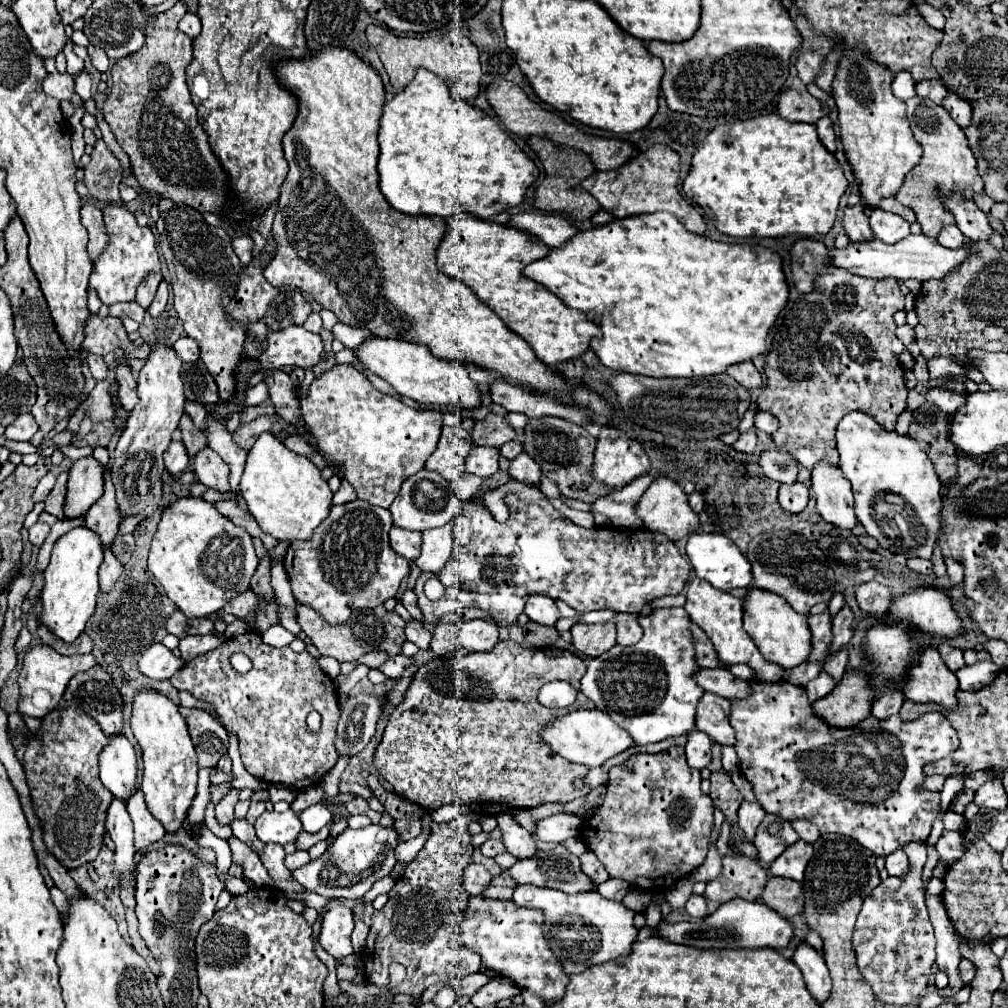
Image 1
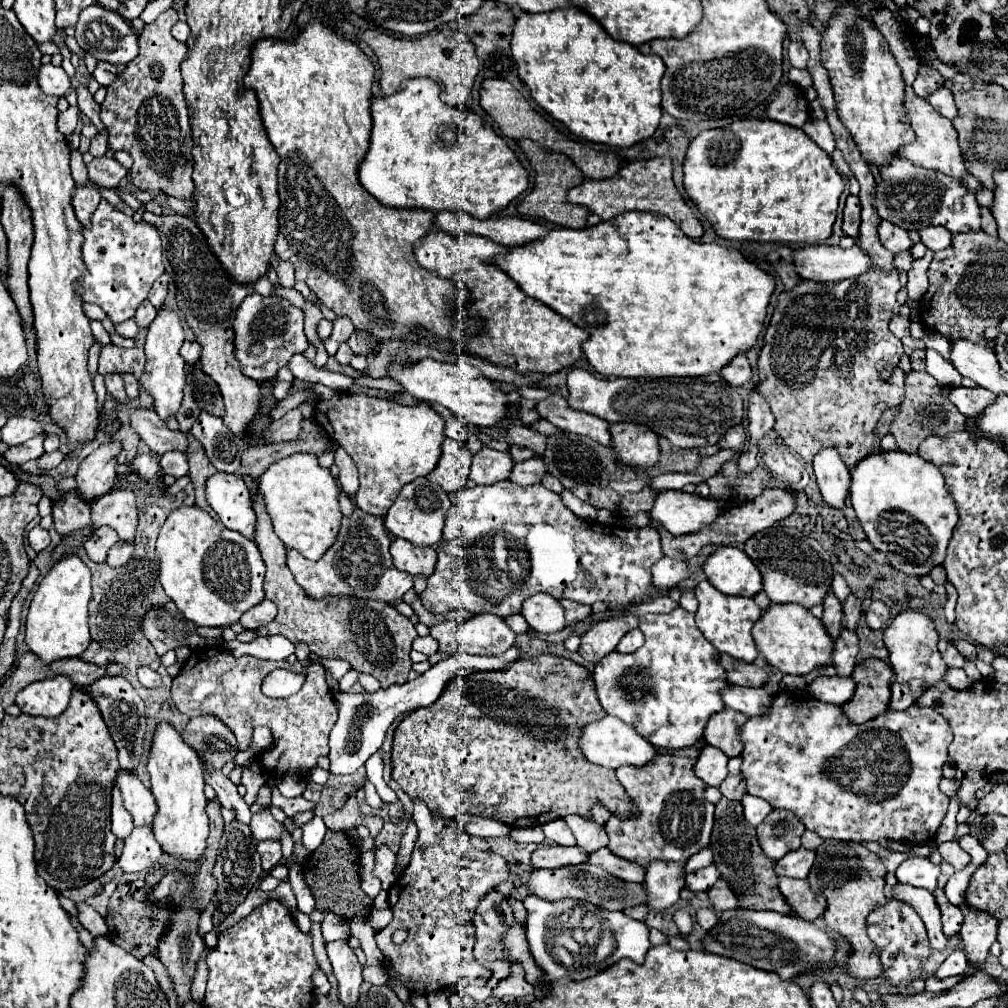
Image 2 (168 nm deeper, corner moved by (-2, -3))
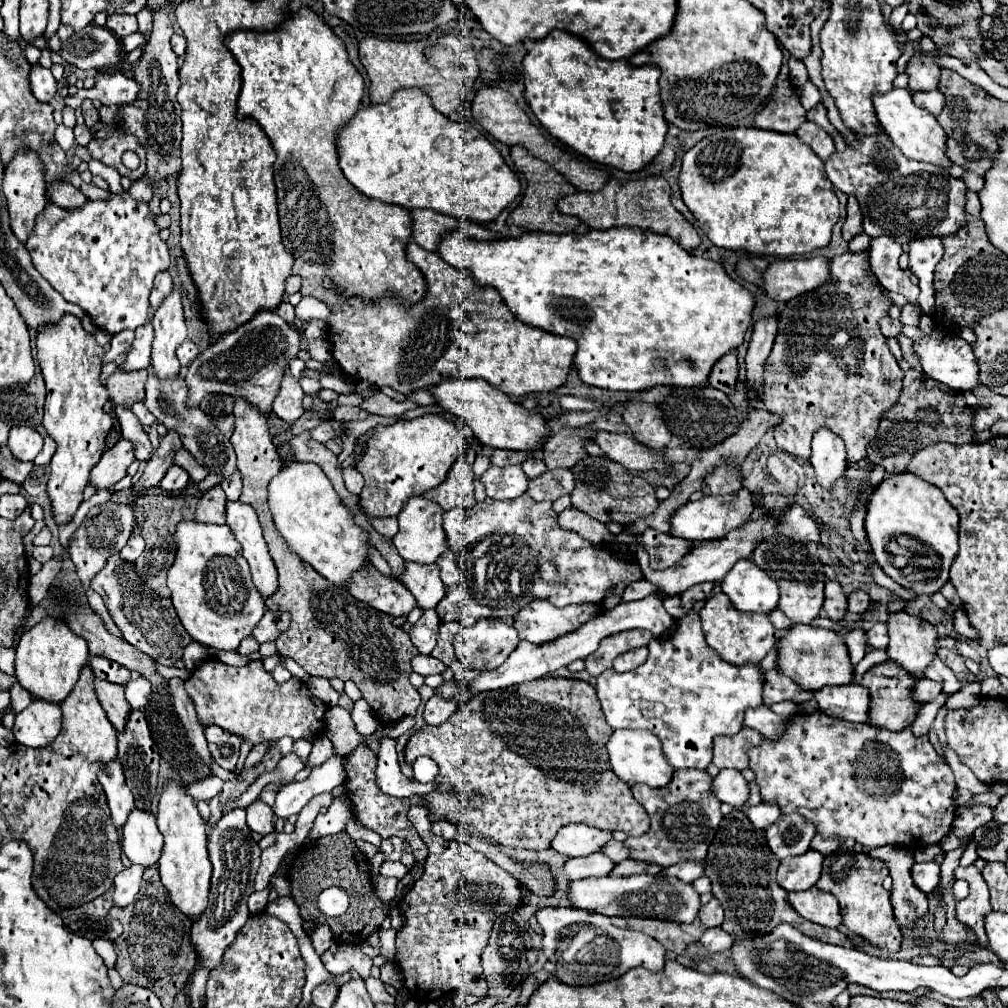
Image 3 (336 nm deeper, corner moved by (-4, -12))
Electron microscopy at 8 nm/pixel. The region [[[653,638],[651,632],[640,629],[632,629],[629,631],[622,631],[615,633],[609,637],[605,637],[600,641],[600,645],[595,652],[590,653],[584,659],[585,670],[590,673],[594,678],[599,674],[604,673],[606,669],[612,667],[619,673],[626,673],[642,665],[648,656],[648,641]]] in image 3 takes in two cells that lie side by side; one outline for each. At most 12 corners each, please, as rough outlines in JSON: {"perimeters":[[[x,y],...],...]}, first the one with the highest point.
{"perimeters":[[[640,629],[605,637],[585,657],[585,670],[596,678],[617,656],[647,646],[651,632]],[[636,647],[616,657],[612,667],[626,673],[642,665],[648,647]]]}

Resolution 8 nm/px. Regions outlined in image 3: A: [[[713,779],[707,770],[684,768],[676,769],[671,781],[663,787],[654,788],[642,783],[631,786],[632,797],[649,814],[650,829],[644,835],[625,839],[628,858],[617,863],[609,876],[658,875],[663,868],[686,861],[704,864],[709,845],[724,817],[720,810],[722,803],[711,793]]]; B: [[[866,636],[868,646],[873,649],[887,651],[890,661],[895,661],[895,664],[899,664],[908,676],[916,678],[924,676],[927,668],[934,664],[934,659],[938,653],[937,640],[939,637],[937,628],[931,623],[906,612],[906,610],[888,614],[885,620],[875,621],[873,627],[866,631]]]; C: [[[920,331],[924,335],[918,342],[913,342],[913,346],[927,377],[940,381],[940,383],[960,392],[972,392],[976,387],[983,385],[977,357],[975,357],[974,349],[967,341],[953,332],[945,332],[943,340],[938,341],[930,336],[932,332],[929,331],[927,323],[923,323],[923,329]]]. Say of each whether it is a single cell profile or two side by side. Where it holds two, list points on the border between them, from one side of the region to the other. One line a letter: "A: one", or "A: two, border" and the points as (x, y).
A: two, border (628, 858), (651, 862), (663, 867)
B: two, border (885, 620), (888, 640), (884, 649)
C: one

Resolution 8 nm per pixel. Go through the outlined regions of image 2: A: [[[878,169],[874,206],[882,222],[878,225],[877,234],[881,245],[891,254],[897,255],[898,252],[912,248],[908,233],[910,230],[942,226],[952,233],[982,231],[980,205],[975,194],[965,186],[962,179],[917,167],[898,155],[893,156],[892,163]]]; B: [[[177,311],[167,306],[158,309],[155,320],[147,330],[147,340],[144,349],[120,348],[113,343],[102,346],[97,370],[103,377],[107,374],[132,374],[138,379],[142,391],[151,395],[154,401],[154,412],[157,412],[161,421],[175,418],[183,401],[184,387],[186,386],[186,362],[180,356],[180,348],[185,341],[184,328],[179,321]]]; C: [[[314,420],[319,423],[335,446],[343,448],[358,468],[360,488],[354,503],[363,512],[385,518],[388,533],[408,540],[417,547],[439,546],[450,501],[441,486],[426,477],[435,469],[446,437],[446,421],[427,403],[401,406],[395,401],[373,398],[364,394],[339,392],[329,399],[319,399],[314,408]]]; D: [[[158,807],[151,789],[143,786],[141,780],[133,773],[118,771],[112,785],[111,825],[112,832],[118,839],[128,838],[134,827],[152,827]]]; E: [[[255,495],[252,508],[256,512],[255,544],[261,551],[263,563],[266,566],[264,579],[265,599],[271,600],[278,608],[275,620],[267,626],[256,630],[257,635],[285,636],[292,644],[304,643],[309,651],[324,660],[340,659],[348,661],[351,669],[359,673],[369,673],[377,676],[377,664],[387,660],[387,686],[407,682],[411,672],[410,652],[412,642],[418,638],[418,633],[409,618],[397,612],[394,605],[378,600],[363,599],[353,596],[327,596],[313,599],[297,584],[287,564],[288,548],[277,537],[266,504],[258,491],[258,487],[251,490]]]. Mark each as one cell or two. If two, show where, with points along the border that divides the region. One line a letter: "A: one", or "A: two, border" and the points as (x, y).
A: two, border (882, 220), (891, 221), (907, 231)
B: two, border (144, 349), (145, 363), (139, 379)
C: two, border (425, 477), (415, 477), (409, 481), (398, 492), (387, 509), (385, 517)
D: two, border (116, 781), (124, 807), (129, 812), (134, 826)
E: one

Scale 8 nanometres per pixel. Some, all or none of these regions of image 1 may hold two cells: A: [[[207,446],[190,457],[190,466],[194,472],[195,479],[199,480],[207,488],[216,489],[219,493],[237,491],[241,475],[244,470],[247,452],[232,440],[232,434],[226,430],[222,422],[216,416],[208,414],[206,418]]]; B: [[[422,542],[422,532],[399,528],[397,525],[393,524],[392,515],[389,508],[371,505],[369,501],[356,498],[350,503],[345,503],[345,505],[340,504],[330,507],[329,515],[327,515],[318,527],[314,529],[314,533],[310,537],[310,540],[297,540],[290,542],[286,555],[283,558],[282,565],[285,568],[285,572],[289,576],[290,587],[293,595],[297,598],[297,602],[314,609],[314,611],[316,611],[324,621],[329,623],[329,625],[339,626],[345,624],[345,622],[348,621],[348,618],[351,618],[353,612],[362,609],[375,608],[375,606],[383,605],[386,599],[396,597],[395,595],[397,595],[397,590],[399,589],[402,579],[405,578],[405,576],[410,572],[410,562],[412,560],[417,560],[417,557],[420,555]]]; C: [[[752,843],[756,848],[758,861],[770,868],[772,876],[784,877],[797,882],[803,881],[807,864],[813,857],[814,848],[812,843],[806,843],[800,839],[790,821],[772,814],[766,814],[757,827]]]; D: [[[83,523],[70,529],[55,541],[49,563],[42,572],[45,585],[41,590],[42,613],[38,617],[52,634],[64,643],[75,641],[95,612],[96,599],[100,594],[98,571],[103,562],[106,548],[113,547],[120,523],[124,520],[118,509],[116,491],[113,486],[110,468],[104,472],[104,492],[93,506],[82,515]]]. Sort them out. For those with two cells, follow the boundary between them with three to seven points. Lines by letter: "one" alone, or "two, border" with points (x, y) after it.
A: two, border (207, 446), (226, 464), (229, 472), (229, 488), (231, 490)
B: two, border (394, 524), (389, 530), (390, 546), (409, 562)
C: two, border (799, 839), (789, 844), (769, 866)
D: two, border (83, 523), (99, 536), (99, 540), (105, 548)

